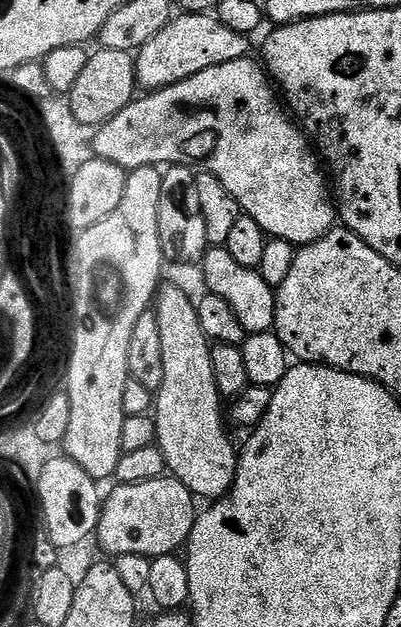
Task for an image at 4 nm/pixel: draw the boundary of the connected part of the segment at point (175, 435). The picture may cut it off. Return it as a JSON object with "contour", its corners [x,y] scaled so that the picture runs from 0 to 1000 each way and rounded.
{"contour":[[[404,456],[387,472],[387,501],[397,518],[397,550],[406,550],[406,614],[397,614],[387,627],[389,711],[406,722],[419,756],[444,764],[494,797],[554,796],[581,778],[596,719],[561,695],[566,668],[556,649],[551,656],[556,638],[536,614],[536,589],[526,589],[526,544],[506,531],[506,518],[496,518],[491,490],[466,480],[464,469],[449,461]]]}

